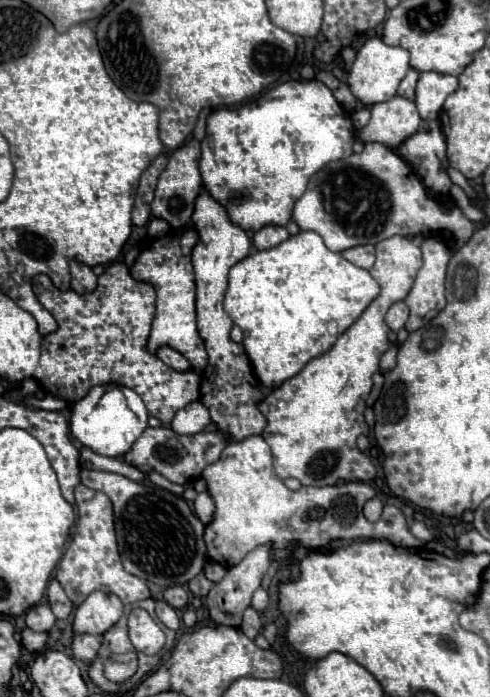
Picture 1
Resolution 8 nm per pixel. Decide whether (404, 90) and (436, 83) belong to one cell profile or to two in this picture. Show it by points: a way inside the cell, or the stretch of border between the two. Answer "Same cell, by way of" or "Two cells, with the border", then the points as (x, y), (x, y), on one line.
Two cells, with the border (414, 101), (416, 86), (421, 73)

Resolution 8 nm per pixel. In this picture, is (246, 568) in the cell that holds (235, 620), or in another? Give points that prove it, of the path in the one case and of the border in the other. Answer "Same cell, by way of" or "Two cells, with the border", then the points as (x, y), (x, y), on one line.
Same cell, by way of (246, 593)

